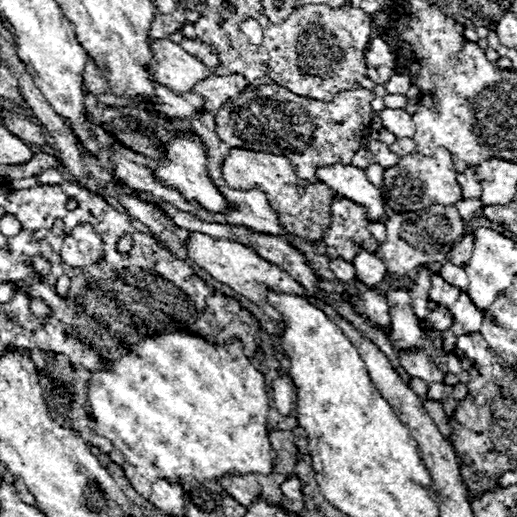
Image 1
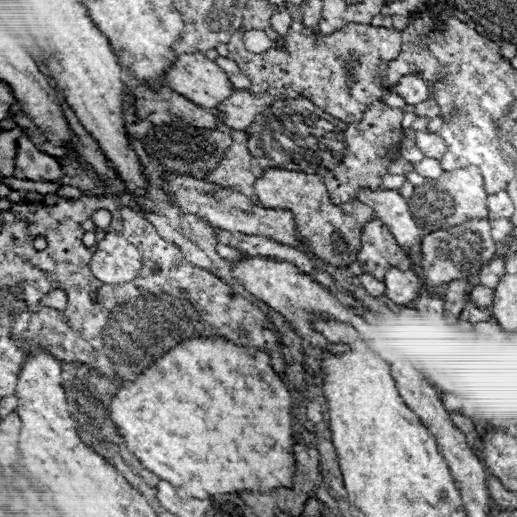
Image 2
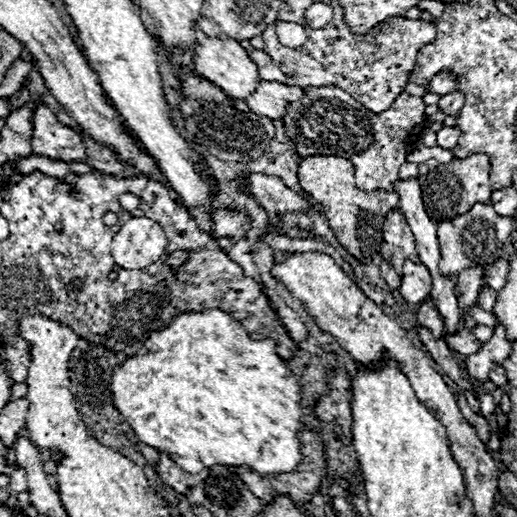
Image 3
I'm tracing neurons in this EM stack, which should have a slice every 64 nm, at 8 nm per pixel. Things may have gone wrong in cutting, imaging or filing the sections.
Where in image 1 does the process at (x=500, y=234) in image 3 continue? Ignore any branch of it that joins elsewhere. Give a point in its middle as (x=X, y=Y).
(x=469, y=206)

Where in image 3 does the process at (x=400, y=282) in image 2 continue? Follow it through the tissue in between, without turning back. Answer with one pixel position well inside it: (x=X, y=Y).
(x=417, y=283)

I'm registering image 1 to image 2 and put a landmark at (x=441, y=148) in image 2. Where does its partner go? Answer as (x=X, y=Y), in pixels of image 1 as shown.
(x=409, y=130)

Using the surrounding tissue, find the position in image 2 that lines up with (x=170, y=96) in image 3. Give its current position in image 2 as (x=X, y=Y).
(x=136, y=113)

